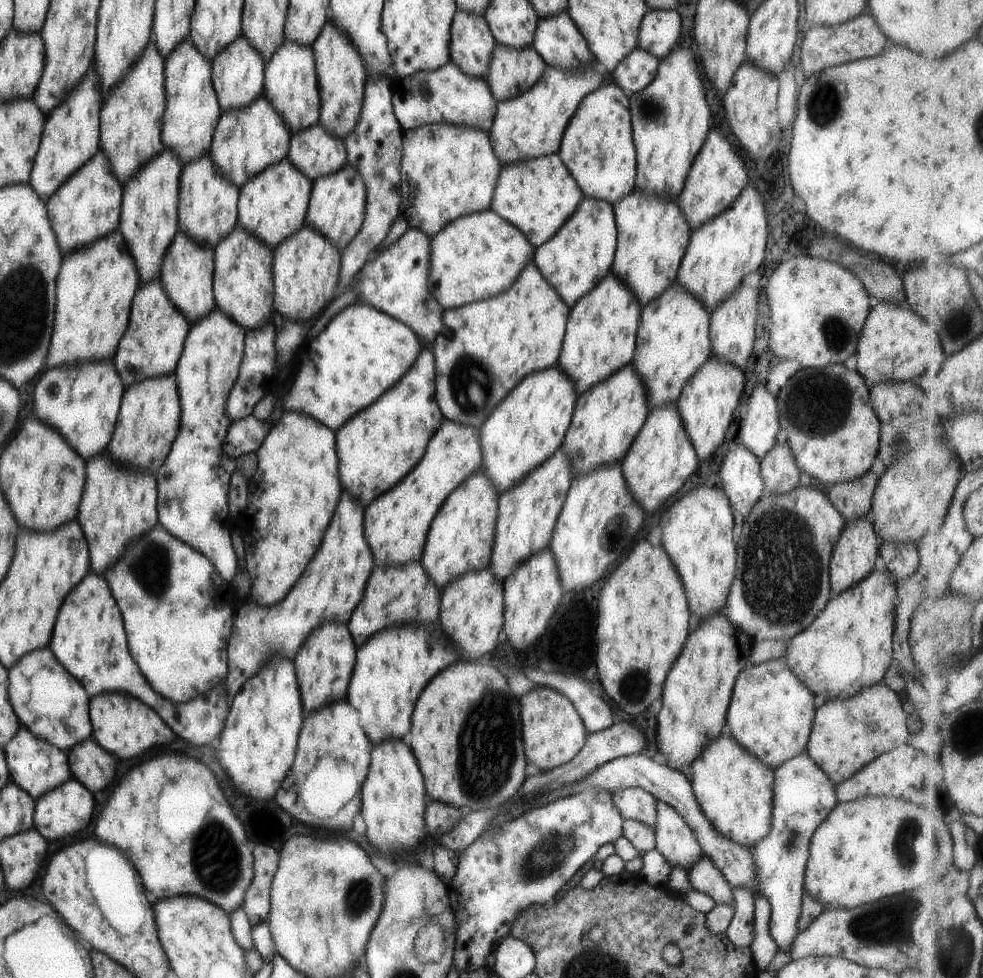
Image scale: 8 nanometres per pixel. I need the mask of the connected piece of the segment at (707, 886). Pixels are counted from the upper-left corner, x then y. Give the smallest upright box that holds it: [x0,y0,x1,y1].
[691,853,736,908]

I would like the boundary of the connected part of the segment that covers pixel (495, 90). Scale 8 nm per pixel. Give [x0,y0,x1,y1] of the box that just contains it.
[488,43,546,102]

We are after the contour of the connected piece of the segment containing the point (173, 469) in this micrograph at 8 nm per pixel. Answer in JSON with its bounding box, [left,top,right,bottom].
[156,308,245,582]

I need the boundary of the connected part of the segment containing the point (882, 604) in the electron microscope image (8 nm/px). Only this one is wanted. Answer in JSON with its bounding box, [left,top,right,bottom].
[784,564,898,708]

